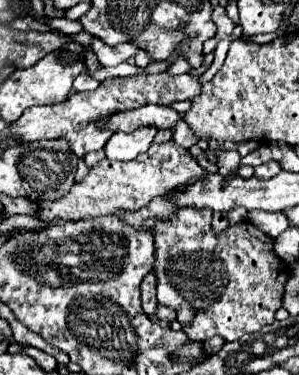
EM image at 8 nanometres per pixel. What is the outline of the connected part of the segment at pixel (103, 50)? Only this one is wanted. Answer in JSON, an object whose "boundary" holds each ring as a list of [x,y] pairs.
{"boundary":[[[93,39],[91,49],[93,53],[97,53],[97,59],[101,59],[103,67],[115,67],[119,63],[125,63],[129,57],[133,57],[139,51],[135,43],[121,43],[117,47],[111,47],[105,45],[101,39]]]}

